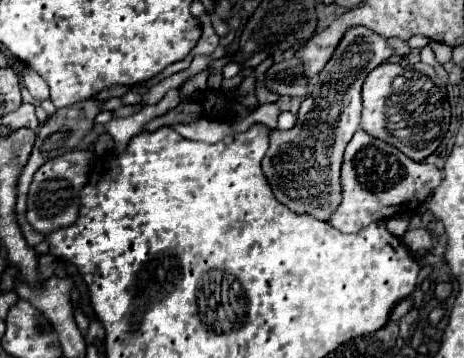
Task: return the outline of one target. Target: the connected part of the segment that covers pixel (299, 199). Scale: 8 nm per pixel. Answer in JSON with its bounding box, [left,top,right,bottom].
[263,28,395,222]

